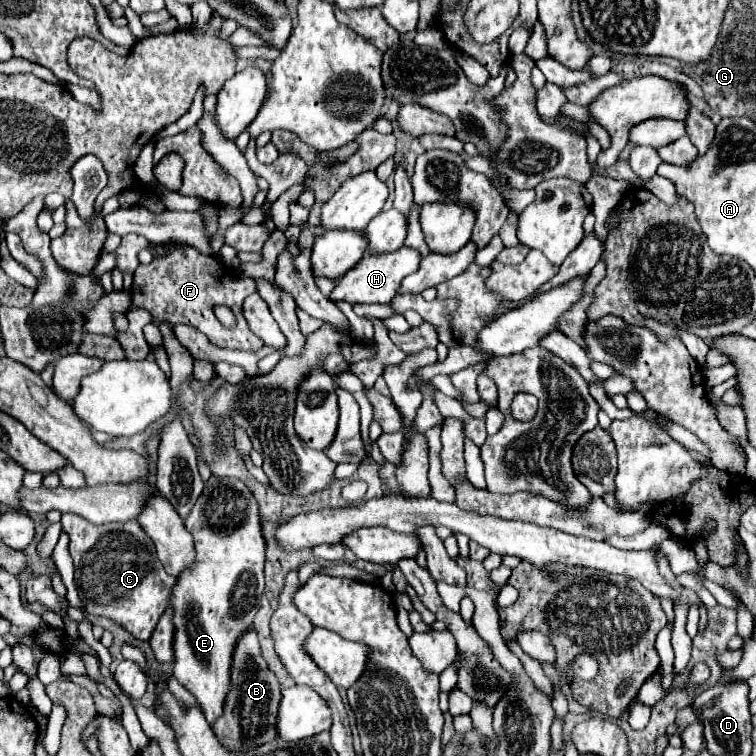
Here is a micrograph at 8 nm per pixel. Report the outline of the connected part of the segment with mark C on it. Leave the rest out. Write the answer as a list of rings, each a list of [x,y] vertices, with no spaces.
[[[65,513],[61,525],[71,537],[69,551],[75,565],[75,583],[85,611],[107,617],[135,639],[147,641],[169,605],[175,579],[165,573],[155,557],[153,541],[137,521],[91,525],[79,515]]]

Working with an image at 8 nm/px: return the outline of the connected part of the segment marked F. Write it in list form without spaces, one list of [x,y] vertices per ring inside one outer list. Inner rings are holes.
[[[179,245],[175,247],[167,257],[155,259],[149,263],[149,267],[137,267],[131,287],[131,309],[145,309],[151,313],[153,323],[159,325],[167,321],[171,327],[183,323],[199,329],[207,335],[207,339],[217,347],[227,349],[241,349],[241,351],[259,351],[263,347],[263,341],[255,333],[251,333],[243,313],[241,305],[247,295],[255,291],[253,279],[239,279],[223,265],[217,263],[215,257],[203,255],[197,249]],[[215,305],[227,305],[233,309],[237,317],[237,325],[233,329],[227,329],[219,323],[219,319],[213,315]]]

